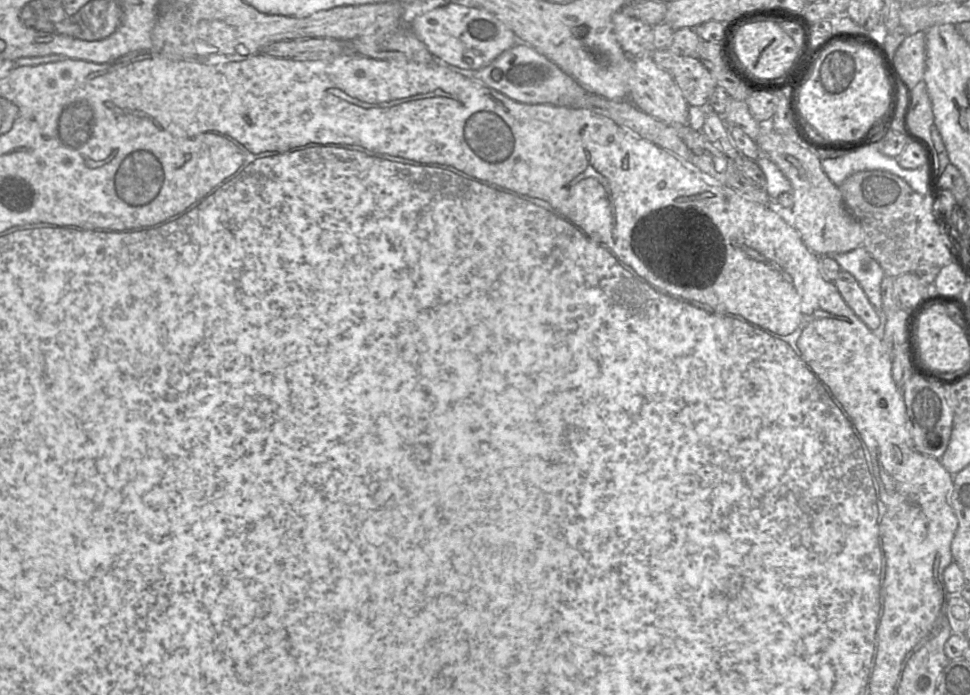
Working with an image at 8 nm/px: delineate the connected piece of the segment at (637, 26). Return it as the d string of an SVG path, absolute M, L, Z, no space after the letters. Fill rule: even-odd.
M622 10L612 16L613 31L622 49L631 57L649 57L653 51L652 26Z

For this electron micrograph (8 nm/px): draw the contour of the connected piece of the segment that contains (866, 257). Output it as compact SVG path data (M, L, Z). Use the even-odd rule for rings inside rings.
M861 246L846 253L825 256L831 256L839 264L841 271L850 273L858 281L871 304L876 310L882 312L881 283L886 275L880 264L864 247Z

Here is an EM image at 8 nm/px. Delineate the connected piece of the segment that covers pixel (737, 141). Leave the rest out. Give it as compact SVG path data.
M715 112L707 113L700 131L731 159L739 155L749 159L757 159L762 156L754 140L740 128L728 127L723 118Z

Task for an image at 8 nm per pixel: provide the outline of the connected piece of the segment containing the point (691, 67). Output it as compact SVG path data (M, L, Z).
M676 56L669 73L689 106L704 106L716 87L714 77L696 56Z

